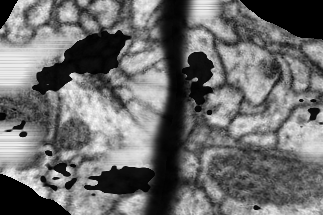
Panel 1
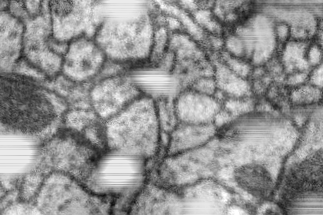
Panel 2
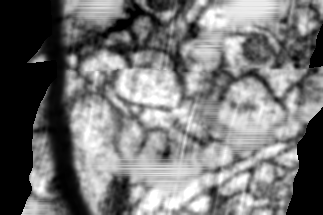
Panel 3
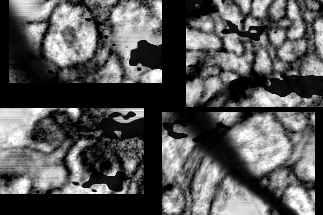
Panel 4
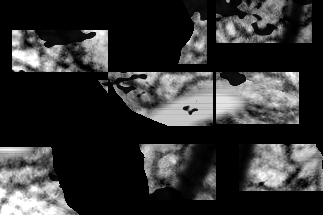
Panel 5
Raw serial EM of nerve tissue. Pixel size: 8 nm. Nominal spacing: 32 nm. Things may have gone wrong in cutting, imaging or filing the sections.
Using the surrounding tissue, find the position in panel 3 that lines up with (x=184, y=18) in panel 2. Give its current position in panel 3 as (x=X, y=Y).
(x=243, y=165)

